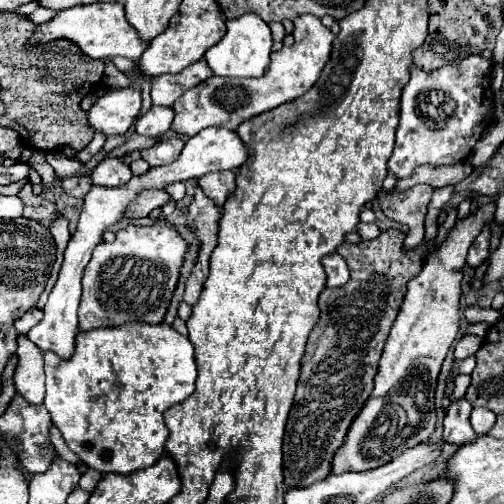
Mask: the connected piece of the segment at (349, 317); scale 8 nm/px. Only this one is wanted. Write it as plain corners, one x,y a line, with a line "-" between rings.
386,230
378,238
348,244
342,242
336,252
348,262
350,280
340,288
324,288
318,300
320,306
320,320
314,326
312,334
308,336
306,354
302,358
302,372
298,378
298,390
294,396
294,404
286,422
284,434
284,488
306,488
318,480
324,480
332,472
332,458
336,450
344,444
350,424
354,422
356,414
366,404
372,388
374,376
378,372
378,362
388,338
388,332
398,316
402,300
406,296
406,284
420,274
422,260
428,248
422,244
420,248
406,252
402,248
406,234
400,230

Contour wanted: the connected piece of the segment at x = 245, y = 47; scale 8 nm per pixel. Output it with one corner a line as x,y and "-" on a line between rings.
242,14
234,20
226,20
224,38
206,50
204,58
216,76
238,76
238,78
256,78
264,74
272,52
270,28
256,14

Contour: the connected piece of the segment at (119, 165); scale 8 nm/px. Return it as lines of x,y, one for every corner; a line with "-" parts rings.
104,158
90,174
92,184
96,186
106,186
106,188
118,188
128,184
132,178
130,166
124,160
118,158

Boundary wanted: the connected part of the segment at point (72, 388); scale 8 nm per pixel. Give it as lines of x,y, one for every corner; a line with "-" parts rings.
124,324
120,328
98,328
92,332
78,332
76,336
76,350
74,356
70,360
60,360
56,354
46,352
46,398
44,398
44,406
48,408
48,412
52,414
52,422
54,426
60,430
64,442
68,444
68,448
92,470
98,470
100,474
120,474
120,476
130,476
136,470
148,468
154,462
158,462
158,458
164,454
164,442
168,438
168,428
164,424
164,412
174,406
184,402
192,392
194,392
194,380
196,380
196,364
194,364
194,348
190,344
190,340
182,334
178,334
174,328
166,326
166,324

